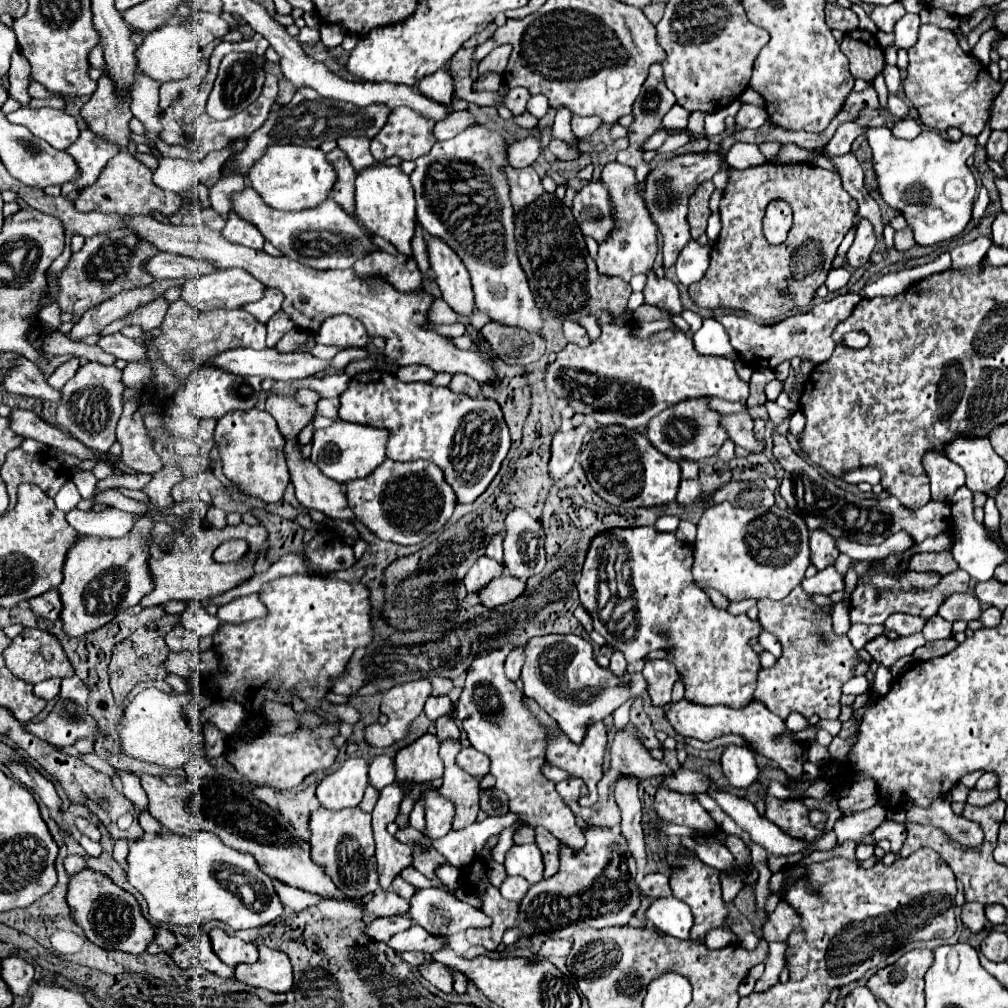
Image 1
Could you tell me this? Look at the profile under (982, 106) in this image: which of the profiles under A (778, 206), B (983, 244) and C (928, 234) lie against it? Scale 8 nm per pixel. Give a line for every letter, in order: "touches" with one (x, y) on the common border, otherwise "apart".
A: apart
B: apart
C: touches (934, 130)

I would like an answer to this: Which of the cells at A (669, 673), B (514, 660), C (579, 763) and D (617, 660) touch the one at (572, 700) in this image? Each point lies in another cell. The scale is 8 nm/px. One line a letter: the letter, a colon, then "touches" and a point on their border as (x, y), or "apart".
A: touches (645, 681)
B: touches (524, 660)
C: touches (584, 733)
D: touches (615, 674)

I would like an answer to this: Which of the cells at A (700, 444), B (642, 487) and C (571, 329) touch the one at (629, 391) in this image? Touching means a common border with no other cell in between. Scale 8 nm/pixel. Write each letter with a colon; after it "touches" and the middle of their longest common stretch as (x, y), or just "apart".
A: touches (674, 405)
B: touches (618, 425)
C: touches (579, 345)

